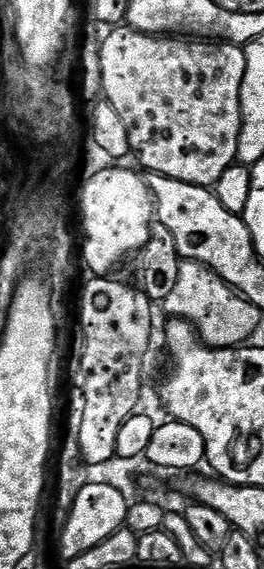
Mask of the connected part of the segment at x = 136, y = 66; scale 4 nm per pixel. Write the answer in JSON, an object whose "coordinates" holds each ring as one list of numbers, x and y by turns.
{"coordinates":[[128,25,113,28,111,37,101,43,102,89,104,102,119,113,123,125,127,125,127,137,131,137,131,152,146,167,146,172,171,177,175,181,187,181,191,185,212,188,227,173,229,167,237,163,237,146,241,132,241,90,243,89,243,73,247,69,244,46,224,41,190,41,185,37,162,37,145,35]]}

